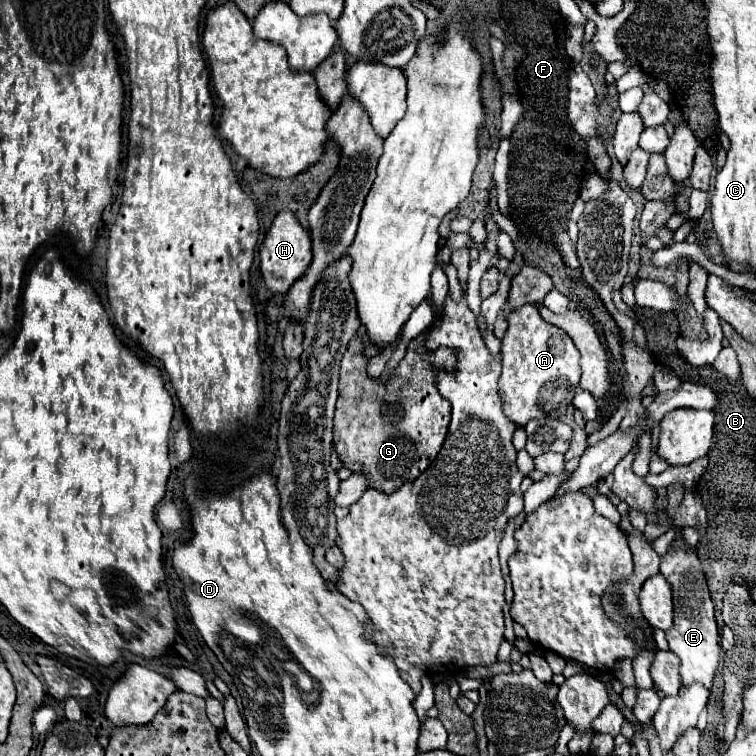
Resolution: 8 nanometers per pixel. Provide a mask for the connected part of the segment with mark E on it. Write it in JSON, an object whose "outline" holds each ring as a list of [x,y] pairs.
{"outline":[[[677,532],[665,556],[661,556],[659,572],[671,584],[673,590],[673,606],[675,606],[675,624],[667,630],[669,648],[681,658],[681,680],[683,684],[701,682],[707,688],[713,684],[715,670],[719,666],[719,630],[713,614],[713,602],[707,590],[705,574],[701,568],[701,560],[697,556],[697,548],[681,542],[683,534]]]}

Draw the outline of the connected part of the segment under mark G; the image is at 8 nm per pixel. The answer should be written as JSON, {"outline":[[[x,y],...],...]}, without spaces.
{"outline":[[[421,334],[421,336],[417,336],[415,340],[409,342],[407,354],[405,354],[401,366],[395,370],[395,376],[393,376],[387,384],[381,384],[379,380],[373,380],[373,378],[367,376],[367,370],[365,370],[367,360],[363,358],[361,340],[359,340],[359,338],[353,338],[351,344],[349,344],[349,348],[347,348],[347,352],[345,352],[345,356],[343,356],[343,360],[341,360],[339,400],[337,400],[337,408],[335,408],[335,436],[333,436],[333,442],[335,442],[335,450],[337,450],[339,458],[341,458],[343,466],[349,468],[351,472],[365,472],[365,474],[367,474],[367,482],[369,482],[369,486],[373,486],[373,488],[377,488],[377,490],[381,490],[381,492],[385,492],[385,494],[391,494],[395,488],[399,488],[399,486],[405,484],[405,482],[413,482],[413,480],[415,480],[415,478],[417,478],[417,476],[419,476],[419,474],[421,474],[421,472],[435,460],[435,456],[439,454],[441,444],[443,444],[443,440],[445,440],[445,436],[447,436],[447,428],[449,428],[449,420],[451,420],[451,404],[439,394],[439,390],[437,390],[437,386],[435,386],[435,382],[433,382],[433,376],[435,376],[437,368],[451,368],[453,362],[455,362],[455,354],[453,354],[451,350],[441,348],[439,352],[429,352],[429,350],[425,348],[425,344],[423,344],[423,334]]]}

